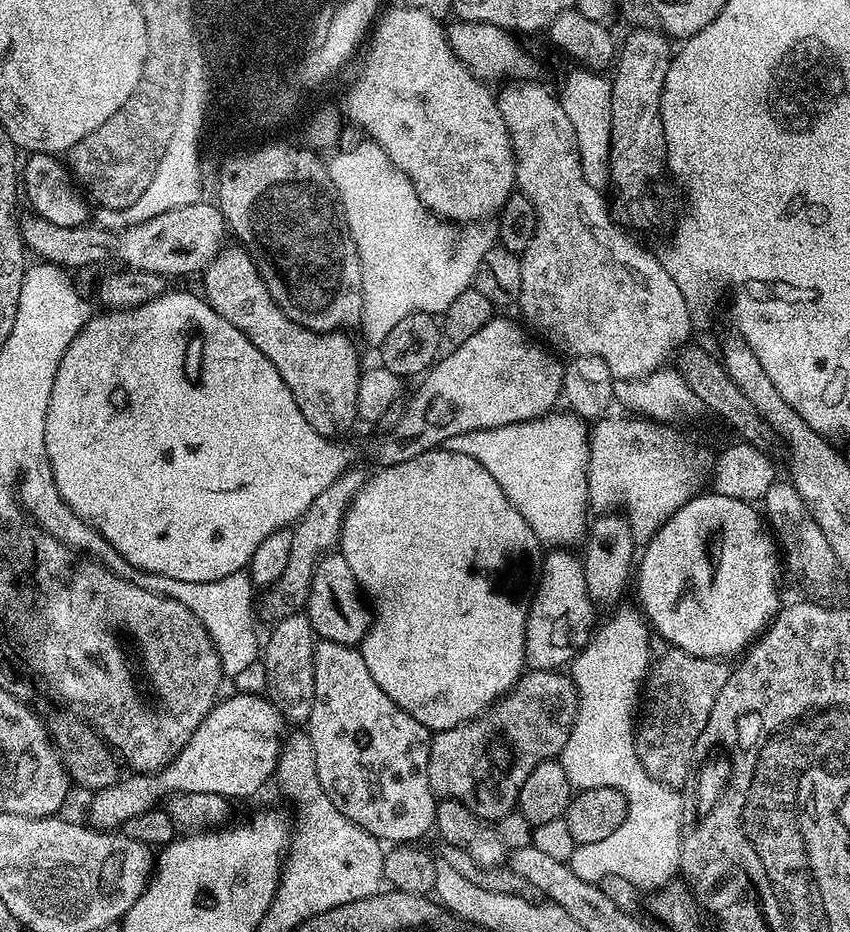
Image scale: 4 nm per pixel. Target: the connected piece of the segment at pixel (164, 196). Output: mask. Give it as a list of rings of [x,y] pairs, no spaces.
[[[189,55],[186,70],[182,76],[182,102],[178,110],[178,118],[174,122],[174,134],[170,142],[166,142],[166,150],[162,150],[162,158],[158,162],[158,170],[154,170],[154,178],[142,198],[125,208],[101,208],[94,214],[95,223],[108,231],[120,231],[131,225],[141,224],[158,214],[166,214],[175,208],[190,206],[201,199],[200,196],[200,140],[205,139],[206,127],[204,119],[208,116],[208,103],[212,100],[214,82],[208,76],[208,65],[203,55]]]

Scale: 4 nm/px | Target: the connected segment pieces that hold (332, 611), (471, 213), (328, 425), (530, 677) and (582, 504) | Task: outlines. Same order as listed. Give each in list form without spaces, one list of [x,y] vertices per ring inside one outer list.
[[[338,550],[328,552],[317,562],[310,582],[306,615],[320,640],[339,644],[358,646],[372,625],[373,613],[362,595],[360,584],[354,578],[354,570],[350,570],[346,558]]]
[[[393,12],[390,16],[381,15],[375,21],[370,32],[370,39],[367,41],[368,53],[364,56],[364,65],[360,68],[360,77],[356,80],[356,85],[348,92],[348,116],[363,130],[368,138],[380,140],[384,147],[392,154],[392,159],[404,168],[408,175],[416,180],[416,187],[420,189],[420,194],[427,203],[433,216],[438,216],[442,220],[455,222],[460,226],[467,226],[473,222],[484,222],[495,217],[508,197],[512,195],[516,188],[516,159],[514,150],[510,142],[510,130],[506,128],[506,118],[502,118],[502,110],[498,110],[496,92],[493,91],[485,81],[479,80],[477,76],[467,68],[462,61],[454,54],[454,50],[448,41],[448,34],[445,29],[438,29],[429,20],[428,16],[418,12]]]
[[[222,247],[204,269],[202,273],[204,299],[215,312],[226,318],[226,322],[230,322],[230,326],[238,326],[238,330],[242,330],[242,334],[246,334],[246,338],[250,338],[250,342],[254,342],[254,346],[258,346],[258,350],[262,350],[262,354],[266,354],[266,358],[274,362],[278,374],[282,374],[282,380],[286,382],[286,386],[290,386],[290,394],[294,394],[294,402],[298,402],[298,410],[302,410],[302,418],[306,418],[306,422],[310,422],[310,426],[314,426],[318,434],[322,434],[328,440],[347,437],[344,435],[358,424],[360,415],[358,390],[362,371],[360,356],[356,353],[356,344],[348,337],[351,335],[344,330],[315,332],[294,322],[278,306],[278,302],[274,302],[270,290],[266,290],[266,282],[262,282],[262,274],[256,263],[252,261],[247,248],[235,247]]]
[[[560,670],[525,671],[515,688],[508,691],[508,695],[501,696],[492,705],[494,714],[486,715],[486,718],[482,718],[482,722],[476,721],[476,726],[467,728],[464,724],[459,724],[450,730],[442,730],[433,735],[428,763],[428,777],[433,792],[440,798],[451,798],[453,794],[466,792],[466,786],[470,784],[466,782],[466,764],[468,764],[466,762],[466,752],[468,752],[466,738],[480,738],[482,728],[486,732],[486,730],[500,730],[504,726],[512,742],[514,744],[518,742],[518,748],[516,748],[518,764],[514,772],[518,780],[544,760],[557,759],[566,746],[566,738],[570,738],[570,730],[574,726],[579,701],[571,675]]]
[[[553,410],[546,416],[539,416],[526,422],[514,422],[510,426],[483,428],[477,432],[458,434],[450,438],[446,445],[449,452],[466,454],[466,458],[474,458],[490,473],[490,478],[502,486],[502,494],[530,522],[530,530],[534,530],[536,538],[544,546],[572,546],[586,532],[584,512],[588,506],[588,437],[590,428],[581,417],[571,411]]]

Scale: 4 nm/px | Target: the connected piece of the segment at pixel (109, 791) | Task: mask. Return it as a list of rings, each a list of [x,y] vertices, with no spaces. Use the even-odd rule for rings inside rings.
[[[240,692],[237,696],[225,695],[202,718],[198,730],[190,734],[190,742],[182,746],[182,750],[163,768],[161,772],[147,774],[128,774],[128,777],[109,782],[105,788],[99,789],[96,796],[88,804],[87,823],[94,829],[116,830],[123,826],[130,818],[155,809],[160,799],[171,798],[178,792],[190,794],[218,794],[235,798],[235,796],[252,796],[264,788],[264,783],[271,781],[276,774],[276,763],[280,757],[282,741],[285,739],[286,721],[280,709],[272,703],[267,695],[255,696],[252,692]]]

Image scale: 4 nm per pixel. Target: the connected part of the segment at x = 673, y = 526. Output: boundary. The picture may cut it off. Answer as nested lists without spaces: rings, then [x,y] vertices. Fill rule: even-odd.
[[[701,494],[695,496],[686,506],[682,506],[666,523],[657,530],[648,542],[643,545],[638,556],[638,563],[634,568],[634,586],[636,582],[636,600],[639,611],[645,621],[650,625],[651,631],[657,637],[669,640],[673,649],[685,652],[691,656],[701,656],[711,660],[735,657],[743,653],[763,633],[764,629],[776,619],[781,607],[780,588],[776,583],[780,580],[780,568],[782,572],[782,560],[778,555],[778,545],[766,523],[765,517],[759,511],[756,512],[751,503],[738,498],[722,497],[715,494]]]

